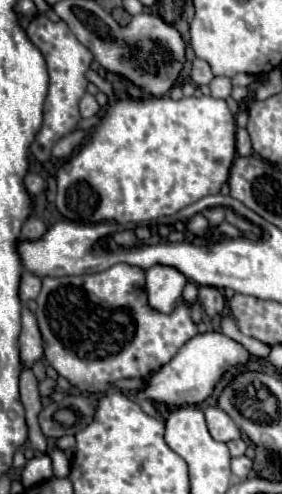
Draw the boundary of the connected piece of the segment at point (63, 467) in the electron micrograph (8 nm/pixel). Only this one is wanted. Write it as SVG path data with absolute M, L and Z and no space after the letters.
M58 447L50 449L50 457L52 457L52 465L54 465L54 475L58 477L68 477L70 473L70 461L66 457L66 453Z

